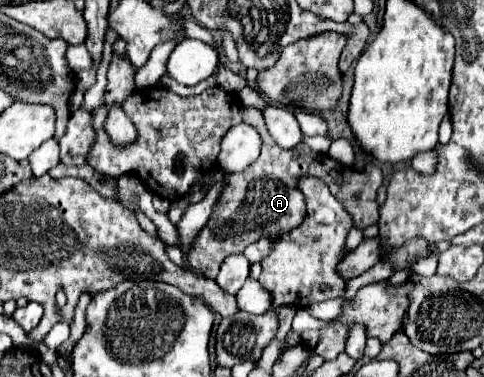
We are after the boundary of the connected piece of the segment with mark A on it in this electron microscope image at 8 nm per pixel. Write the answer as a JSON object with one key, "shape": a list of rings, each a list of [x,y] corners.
{"shape":[[[253,106],[241,108],[243,122],[253,126],[261,140],[261,156],[257,162],[243,172],[227,174],[225,186],[213,206],[213,214],[207,222],[207,226],[201,230],[201,234],[195,238],[191,248],[187,250],[187,262],[193,270],[201,272],[205,278],[215,278],[219,272],[221,262],[231,254],[241,254],[249,244],[257,242],[263,236],[281,236],[293,228],[297,228],[305,218],[305,198],[301,198],[301,192],[297,190],[297,178],[301,174],[313,174],[327,182],[333,190],[339,190],[343,180],[339,180],[341,172],[357,172],[351,168],[345,168],[343,164],[335,162],[327,154],[319,154],[309,150],[307,146],[299,144],[293,150],[285,150],[269,138],[269,132],[265,130],[261,112]]]}

